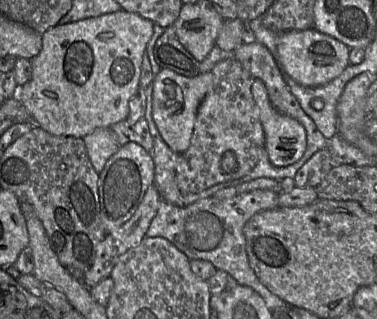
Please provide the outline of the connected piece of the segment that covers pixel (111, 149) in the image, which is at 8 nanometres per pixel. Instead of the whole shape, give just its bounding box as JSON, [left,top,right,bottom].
[84,127,121,174]

